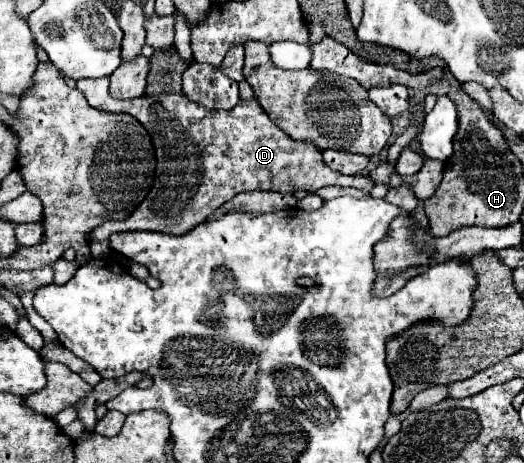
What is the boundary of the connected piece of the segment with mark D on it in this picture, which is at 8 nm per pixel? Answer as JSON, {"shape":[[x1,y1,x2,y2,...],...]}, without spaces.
{"shape":[[105,78,101,80,77,80,77,88,85,94,87,102,103,112,125,112,135,116,145,130,151,134,153,146,155,146,155,158,157,158,157,170,153,186,147,194,147,198,127,216,125,220,107,220,99,228,93,228,87,234,87,242,91,248,93,258,103,258,109,252,109,236,113,232,129,232,129,230,155,230,165,234,185,234,189,228,197,226,201,220,211,216,219,206,229,202,239,192,249,190,275,190,281,194,293,194,297,190,305,192,317,192,323,186,335,184,335,186,353,186,359,190,369,192,375,184,369,174,361,176,345,176,335,170,331,170,323,160,319,150,311,144,311,140,293,140,287,136,279,126,271,122,271,118,265,114,257,98,241,98,237,102,237,108,231,110,205,110,199,104,193,104,183,94,169,94,159,98,157,96,139,96,131,100,117,100,109,94,109,88,105,86]]}

